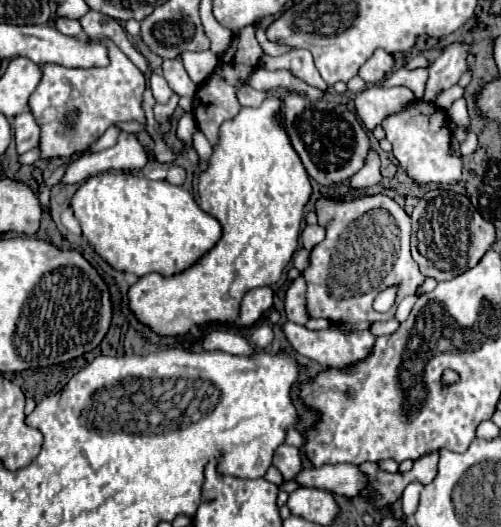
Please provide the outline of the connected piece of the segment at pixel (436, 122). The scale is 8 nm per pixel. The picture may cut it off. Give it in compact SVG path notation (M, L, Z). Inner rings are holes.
M414 101L404 111L384 119L382 129L392 143L394 157L406 167L406 173L418 183L456 183L462 173L462 161L448 153L450 129L446 111L424 101Z

